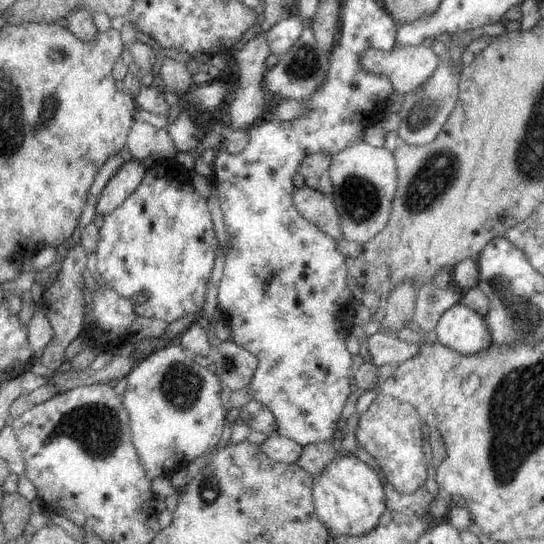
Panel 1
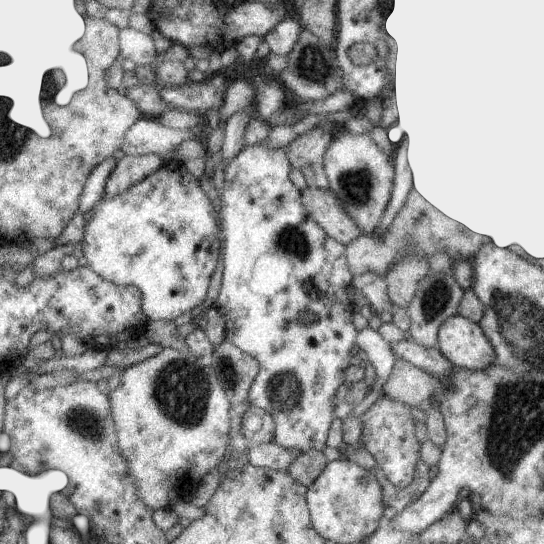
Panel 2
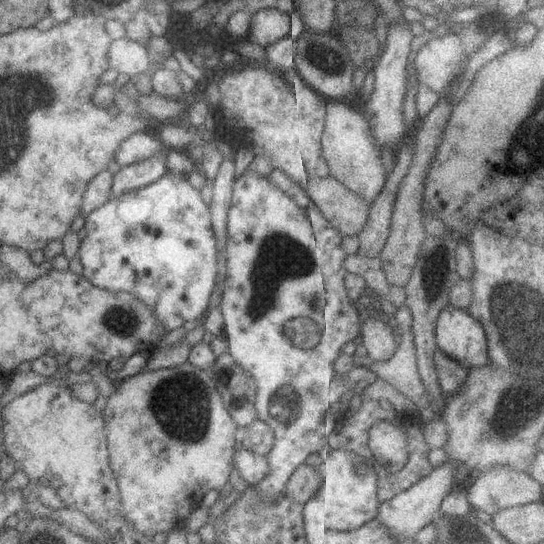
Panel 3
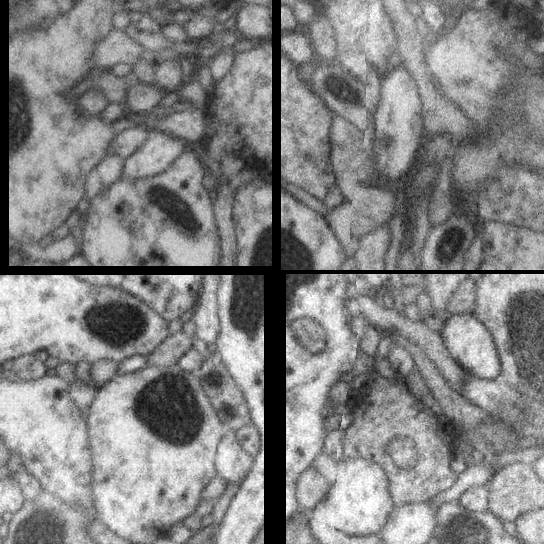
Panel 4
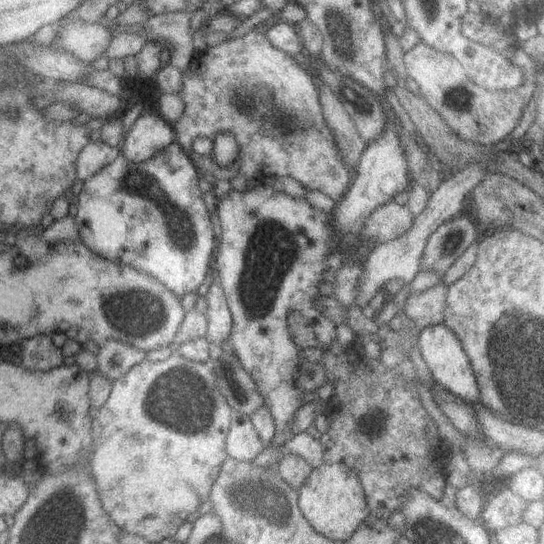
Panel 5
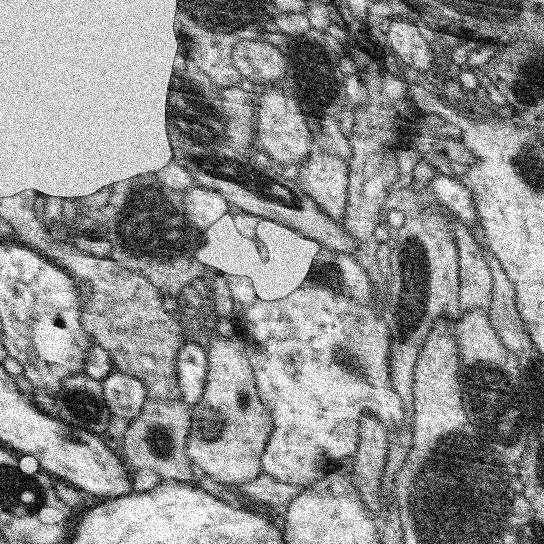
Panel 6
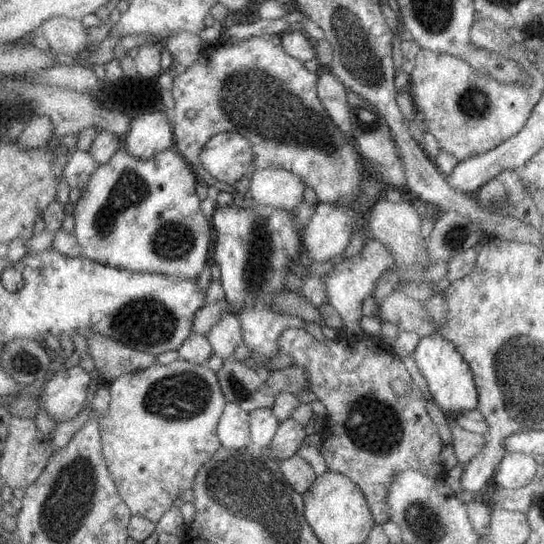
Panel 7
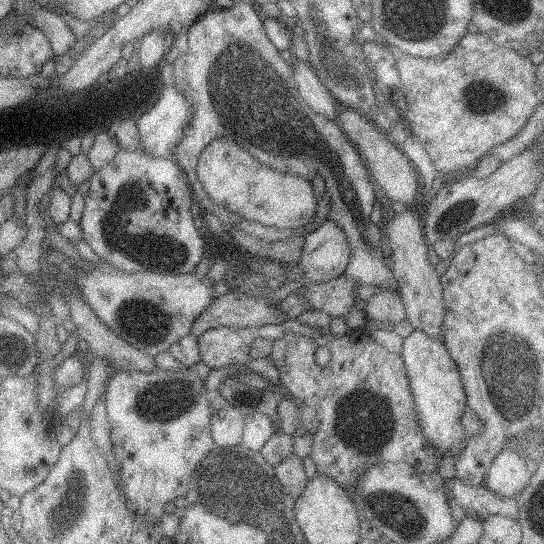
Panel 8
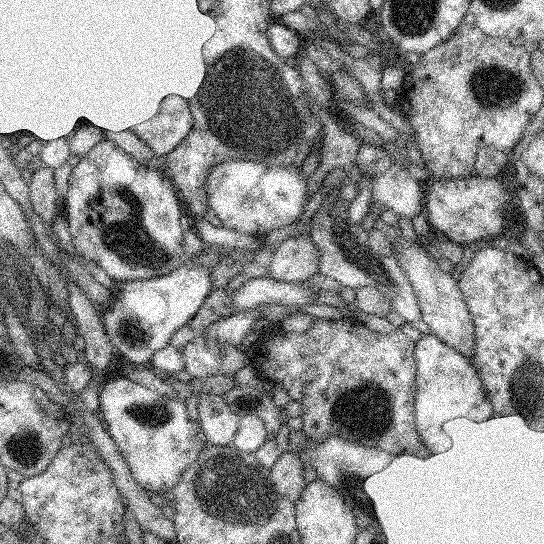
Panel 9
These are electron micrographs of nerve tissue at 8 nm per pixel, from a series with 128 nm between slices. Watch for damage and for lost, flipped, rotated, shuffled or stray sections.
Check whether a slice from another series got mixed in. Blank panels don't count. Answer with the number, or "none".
6

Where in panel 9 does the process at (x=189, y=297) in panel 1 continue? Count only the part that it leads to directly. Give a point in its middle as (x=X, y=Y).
(x=126, y=216)

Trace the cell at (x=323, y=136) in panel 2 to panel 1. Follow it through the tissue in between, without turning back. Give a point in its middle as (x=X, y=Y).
(x=314, y=169)

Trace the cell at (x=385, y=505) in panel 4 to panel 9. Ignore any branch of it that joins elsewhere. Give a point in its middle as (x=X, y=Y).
(x=325, y=527)

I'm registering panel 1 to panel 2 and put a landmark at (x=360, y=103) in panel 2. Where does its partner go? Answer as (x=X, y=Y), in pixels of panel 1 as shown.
(x=361, y=106)

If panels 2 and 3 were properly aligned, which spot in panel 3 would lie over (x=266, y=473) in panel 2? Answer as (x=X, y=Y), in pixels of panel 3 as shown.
(x=267, y=486)

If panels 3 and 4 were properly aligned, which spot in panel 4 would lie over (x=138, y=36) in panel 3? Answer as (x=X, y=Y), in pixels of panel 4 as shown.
(x=144, y=27)

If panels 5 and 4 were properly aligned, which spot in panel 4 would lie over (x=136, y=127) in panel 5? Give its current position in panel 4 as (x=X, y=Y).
(x=147, y=137)

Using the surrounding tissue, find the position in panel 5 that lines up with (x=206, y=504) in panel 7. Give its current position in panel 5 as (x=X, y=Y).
(x=214, y=516)

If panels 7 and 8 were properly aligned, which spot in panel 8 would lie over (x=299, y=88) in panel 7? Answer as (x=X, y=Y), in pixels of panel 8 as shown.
(x=287, y=82)

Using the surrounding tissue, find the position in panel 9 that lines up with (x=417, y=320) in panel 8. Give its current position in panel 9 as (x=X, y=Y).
(x=436, y=321)

